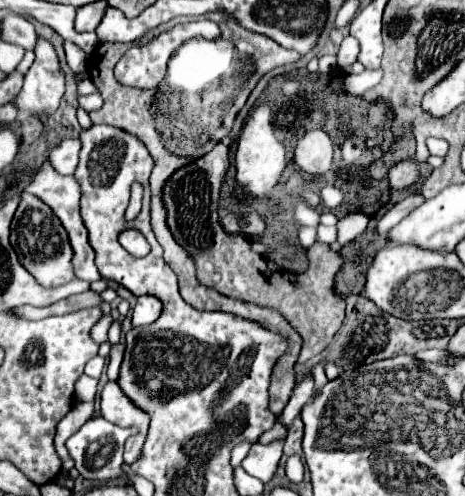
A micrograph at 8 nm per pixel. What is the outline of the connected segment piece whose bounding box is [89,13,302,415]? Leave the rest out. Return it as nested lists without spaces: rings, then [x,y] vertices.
[[[212,13],[212,21],[218,23],[222,35],[214,41],[192,39],[192,41],[184,43],[182,47],[178,47],[174,51],[174,55],[170,57],[168,73],[162,79],[158,89],[126,87],[114,79],[112,69],[133,44],[144,45],[160,33],[186,21],[188,18],[183,16],[173,18],[149,31],[140,41],[135,43],[101,43],[97,46],[95,57],[90,59],[89,73],[92,77],[92,83],[96,85],[96,89],[100,91],[100,95],[104,99],[104,105],[98,111],[90,111],[90,119],[92,119],[92,123],[108,123],[108,125],[114,125],[118,129],[124,129],[124,131],[136,135],[140,141],[144,141],[150,155],[154,157],[156,165],[154,165],[154,171],[150,177],[152,231],[156,233],[156,239],[164,249],[164,261],[178,275],[182,299],[196,309],[228,311],[228,313],[240,315],[244,319],[254,319],[254,321],[266,325],[268,329],[272,329],[280,335],[286,335],[288,351],[286,351],[286,355],[282,355],[278,359],[274,373],[272,373],[272,385],[270,385],[270,411],[274,415],[280,415],[284,411],[290,395],[292,395],[294,385],[296,385],[294,365],[296,365],[296,359],[298,359],[300,349],[302,349],[302,337],[298,335],[298,331],[294,331],[294,327],[290,327],[290,323],[286,323],[286,319],[282,317],[280,311],[274,311],[270,307],[260,307],[254,303],[242,303],[238,299],[230,299],[230,297],[220,295],[218,291],[198,283],[194,259],[190,259],[190,253],[182,245],[178,245],[178,241],[174,239],[174,235],[166,223],[166,209],[164,209],[162,191],[166,187],[166,179],[170,179],[170,175],[174,175],[174,171],[178,171],[178,167],[186,167],[186,163],[200,159],[214,145],[218,145],[222,141],[222,137],[226,137],[232,131],[238,111],[244,107],[244,103],[250,97],[256,83],[268,71],[272,71],[280,65],[296,63],[302,57],[300,57],[300,53],[284,49],[276,41],[272,41],[264,35],[250,33],[250,31],[242,29],[234,21],[224,21],[222,13]]]

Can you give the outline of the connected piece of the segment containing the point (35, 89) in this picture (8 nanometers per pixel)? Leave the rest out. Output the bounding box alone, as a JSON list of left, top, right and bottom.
[14,37,64,113]

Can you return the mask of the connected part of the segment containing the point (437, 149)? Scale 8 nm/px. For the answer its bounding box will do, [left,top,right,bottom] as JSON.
[428,137,448,157]

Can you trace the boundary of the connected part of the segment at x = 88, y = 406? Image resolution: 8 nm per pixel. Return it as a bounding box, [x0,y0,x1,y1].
[56,403,94,471]

